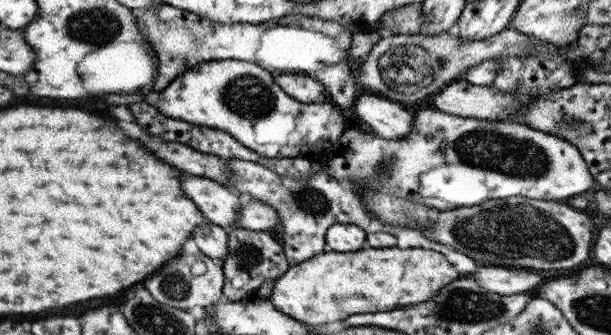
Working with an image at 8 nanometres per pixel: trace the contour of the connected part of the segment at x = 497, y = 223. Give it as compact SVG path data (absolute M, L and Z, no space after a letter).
M516 196L509 198L499 198L495 200L488 200L487 202L482 202L481 205L475 205L470 207L461 207L457 210L447 210L440 211L439 216L437 216L437 222L433 224L435 228L433 230L429 230L429 235L435 234L435 238L441 242L441 244L449 244L449 246L453 246L455 250L459 250L459 252L463 252L463 254L469 254L471 258L475 258L475 261L478 264L483 264L483 266L495 266L499 268L511 268L511 269L521 269L521 270L565 270L565 268L573 268L573 266L577 266L577 264L581 264L581 262L585 262L587 258L589 258L589 243L593 242L593 232L589 234L589 228L593 226L591 224L591 218L585 212L579 210L575 210L575 208L571 208L571 206L567 206L567 204L563 204L564 201L552 201L552 200L535 200L529 197L524 196Z

